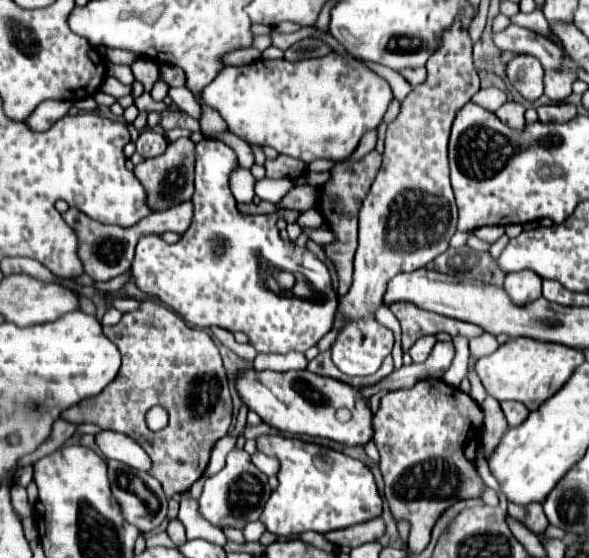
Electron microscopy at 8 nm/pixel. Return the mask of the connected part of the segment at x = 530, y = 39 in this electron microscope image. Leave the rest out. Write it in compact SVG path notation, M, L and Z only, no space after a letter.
M510 24L506 30L494 32L492 40L500 50L526 52L526 54L536 56L544 68L552 68L552 70L560 68L560 48L556 44L552 44L548 38L544 38L528 28Z

